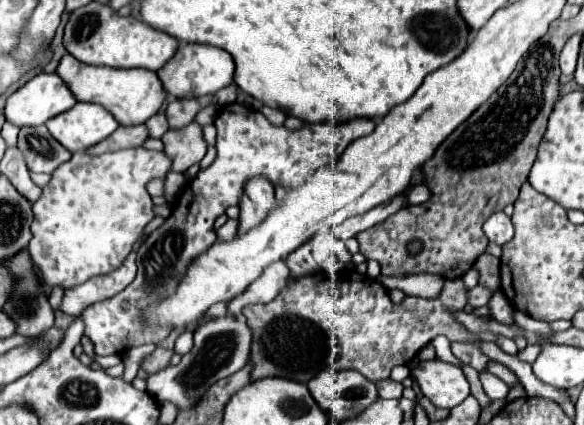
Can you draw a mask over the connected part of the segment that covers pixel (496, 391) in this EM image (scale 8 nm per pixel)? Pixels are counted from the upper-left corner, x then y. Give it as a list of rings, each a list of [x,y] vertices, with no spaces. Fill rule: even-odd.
[[[481,373],[479,377],[481,377],[483,389],[485,389],[485,393],[487,393],[487,397],[489,397],[491,401],[495,401],[495,399],[505,399],[505,397],[507,397],[507,383],[505,383],[505,381],[501,381],[499,377],[495,377],[495,375],[491,375],[491,373]]]

